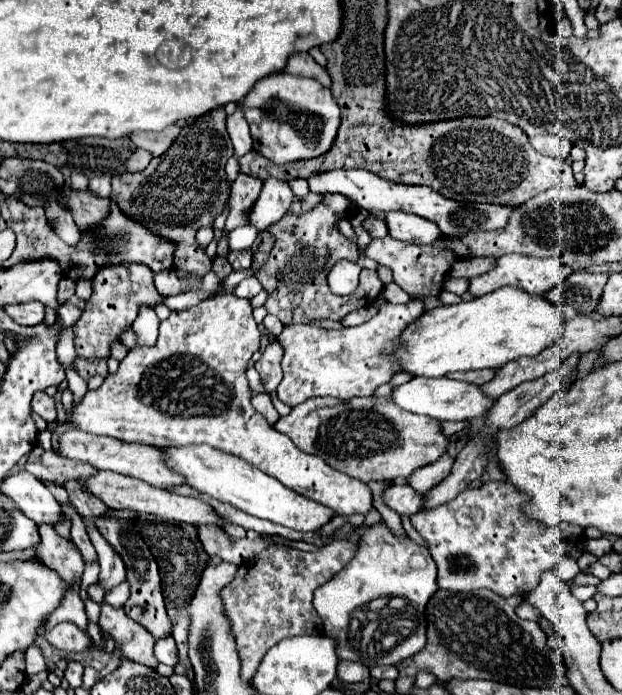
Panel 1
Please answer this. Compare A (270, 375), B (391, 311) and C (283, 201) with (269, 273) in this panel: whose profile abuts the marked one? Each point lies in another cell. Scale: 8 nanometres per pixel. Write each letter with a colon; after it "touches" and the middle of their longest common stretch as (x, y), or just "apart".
A: apart
B: touches (296, 323)
C: touches (277, 220)

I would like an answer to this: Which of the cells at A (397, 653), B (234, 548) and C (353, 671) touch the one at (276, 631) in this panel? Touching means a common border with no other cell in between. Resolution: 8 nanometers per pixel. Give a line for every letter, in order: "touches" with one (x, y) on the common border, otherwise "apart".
A: touches (327, 582)
B: touches (256, 556)
C: apart

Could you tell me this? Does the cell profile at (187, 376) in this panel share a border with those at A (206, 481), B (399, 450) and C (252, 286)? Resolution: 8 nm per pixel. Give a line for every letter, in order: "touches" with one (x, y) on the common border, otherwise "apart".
A: touches (256, 468)
B: touches (318, 456)
C: touches (240, 296)

